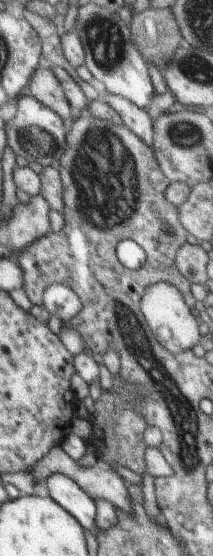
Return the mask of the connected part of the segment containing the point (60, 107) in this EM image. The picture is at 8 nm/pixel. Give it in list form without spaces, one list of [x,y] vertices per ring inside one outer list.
[[[44,64],[41,68],[36,69],[36,73],[32,75],[31,83],[28,83],[28,91],[33,99],[55,111],[60,119],[70,117],[70,107],[68,107],[68,100],[64,99],[62,84],[55,75],[52,75],[49,66]]]

